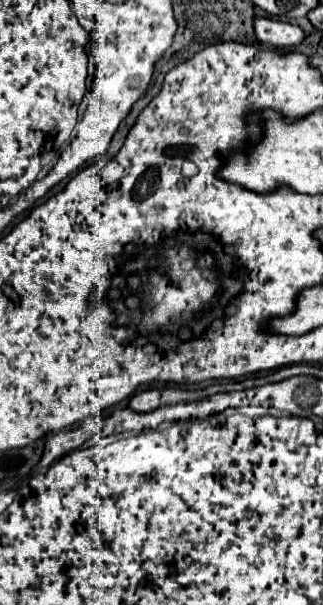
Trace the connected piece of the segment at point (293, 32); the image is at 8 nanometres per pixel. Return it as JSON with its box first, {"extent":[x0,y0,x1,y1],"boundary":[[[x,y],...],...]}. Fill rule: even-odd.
{"extent":[254,17,304,47],"boundary":[[[256,17],[254,31],[262,43],[268,43],[272,47],[294,47],[304,41],[304,31],[298,25],[290,25],[274,19]]]}

